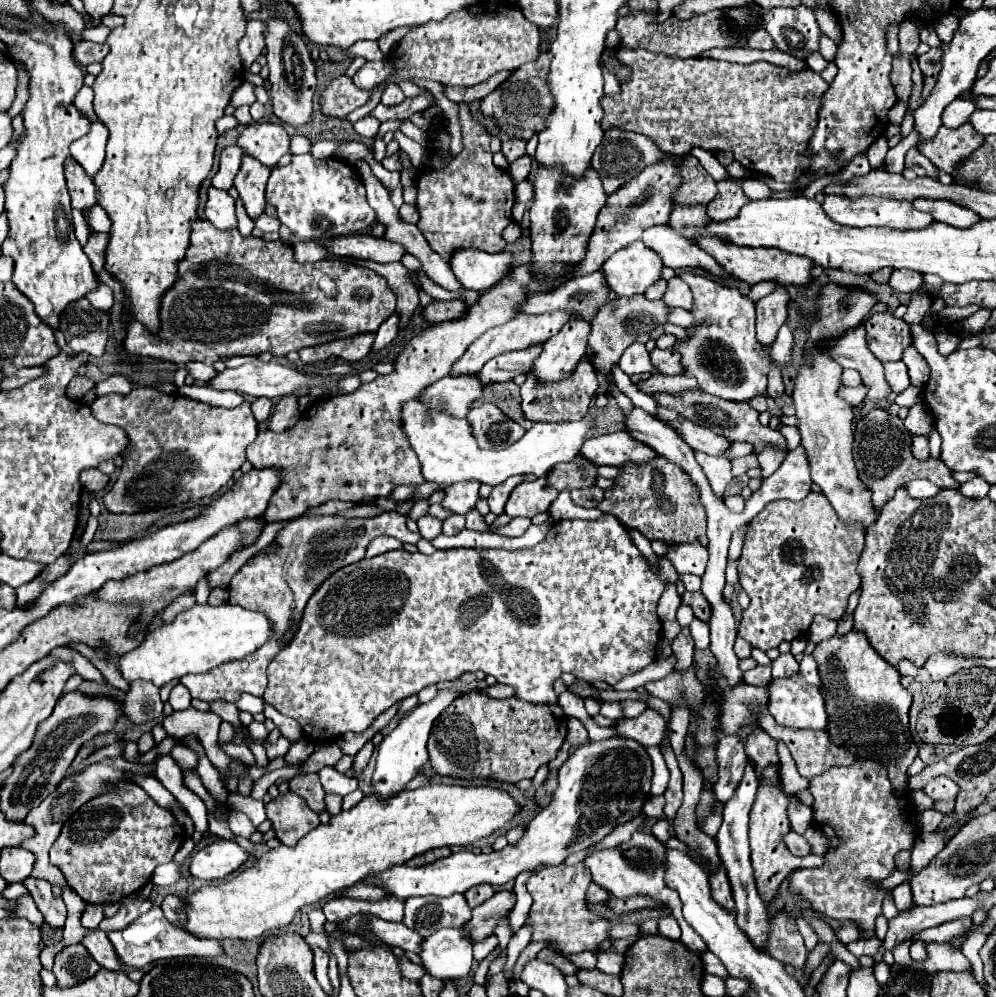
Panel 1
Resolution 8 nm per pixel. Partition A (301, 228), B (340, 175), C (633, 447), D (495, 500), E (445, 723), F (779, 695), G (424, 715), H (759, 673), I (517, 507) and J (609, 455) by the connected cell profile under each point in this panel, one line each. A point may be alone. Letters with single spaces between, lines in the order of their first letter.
A B
C J
D
E
F
G
H
I

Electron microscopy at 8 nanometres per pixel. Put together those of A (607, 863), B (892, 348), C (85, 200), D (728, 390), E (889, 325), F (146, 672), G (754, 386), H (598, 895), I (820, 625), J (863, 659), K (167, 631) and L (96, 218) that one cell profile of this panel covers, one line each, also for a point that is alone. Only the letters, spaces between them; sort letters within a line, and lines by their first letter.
A
B E
C
D G
F K
H
I
J
L

